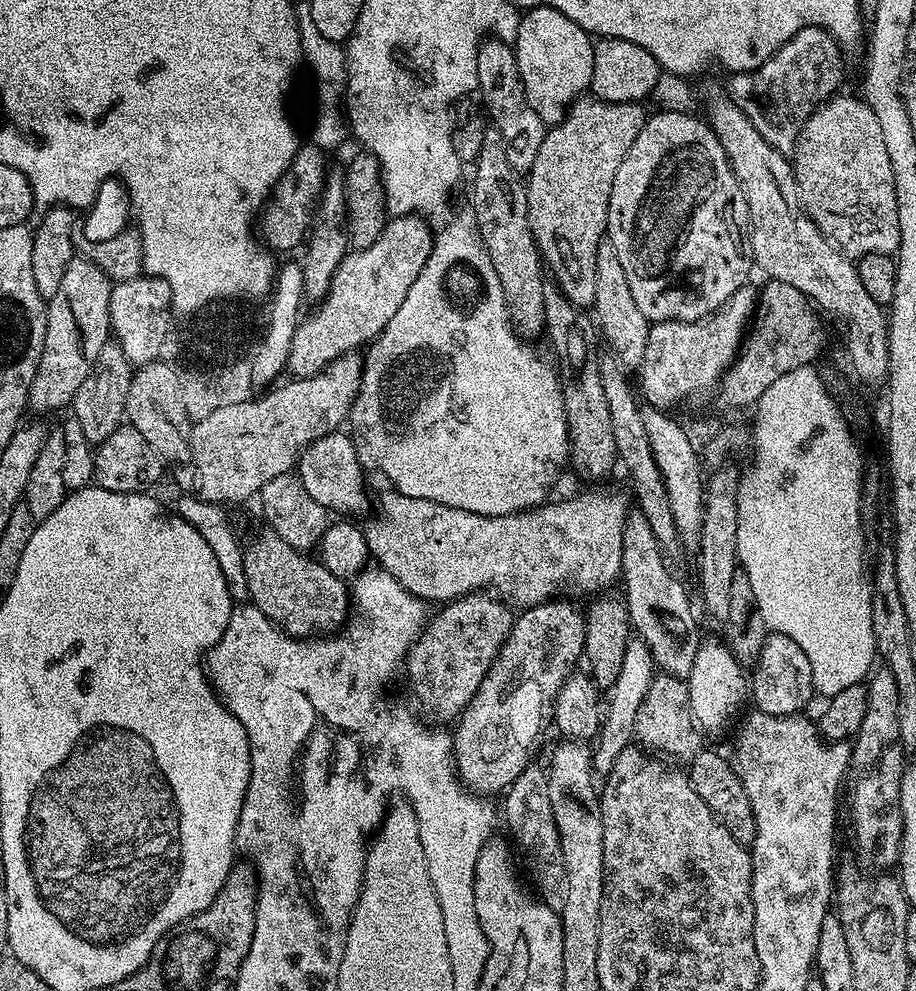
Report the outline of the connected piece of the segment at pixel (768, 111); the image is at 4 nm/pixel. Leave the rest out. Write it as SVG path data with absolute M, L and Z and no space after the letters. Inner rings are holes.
M804 27L783 44L771 58L763 61L759 67L746 72L735 73L729 80L729 95L743 113L754 123L754 128L770 142L775 149L784 155L791 155L796 149L797 138L809 117L815 112L822 99L829 99L837 88L844 68L844 60L839 41L824 28Z

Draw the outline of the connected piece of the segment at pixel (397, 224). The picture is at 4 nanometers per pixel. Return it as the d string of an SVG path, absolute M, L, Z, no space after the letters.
M423 215L392 216L378 234L378 242L349 251L334 270L330 290L313 307L312 316L305 315L297 324L287 371L296 378L313 376L338 357L375 340L398 314L398 306L406 302L414 278L430 258L433 239L433 229Z

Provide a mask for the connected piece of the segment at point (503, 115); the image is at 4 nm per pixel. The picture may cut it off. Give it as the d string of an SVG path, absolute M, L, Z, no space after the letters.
M495 38L480 41L476 87L478 96L484 99L483 111L487 119L498 130L498 134L502 134L502 142L506 146L506 159L510 161L510 166L514 166L514 170L521 174L528 173L534 166L534 158L538 158L546 125L542 118L538 118L538 114L534 114L534 106L530 106L526 98L522 78L518 74L518 58L513 45Z

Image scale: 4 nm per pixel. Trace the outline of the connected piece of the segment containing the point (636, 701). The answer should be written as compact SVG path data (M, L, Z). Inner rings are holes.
M639 638L629 639L626 646L626 658L622 658L622 671L619 672L616 683L612 685L608 695L608 708L606 704L606 715L603 717L604 725L600 728L600 737L597 738L596 744L592 748L592 770L597 777L603 778L610 774L614 762L618 762L618 754L626 750L633 743L636 735L636 719L638 718L638 706L646 698L646 690L650 690L654 679L654 673L657 671L656 663L652 660L650 650L645 646L644 641Z

